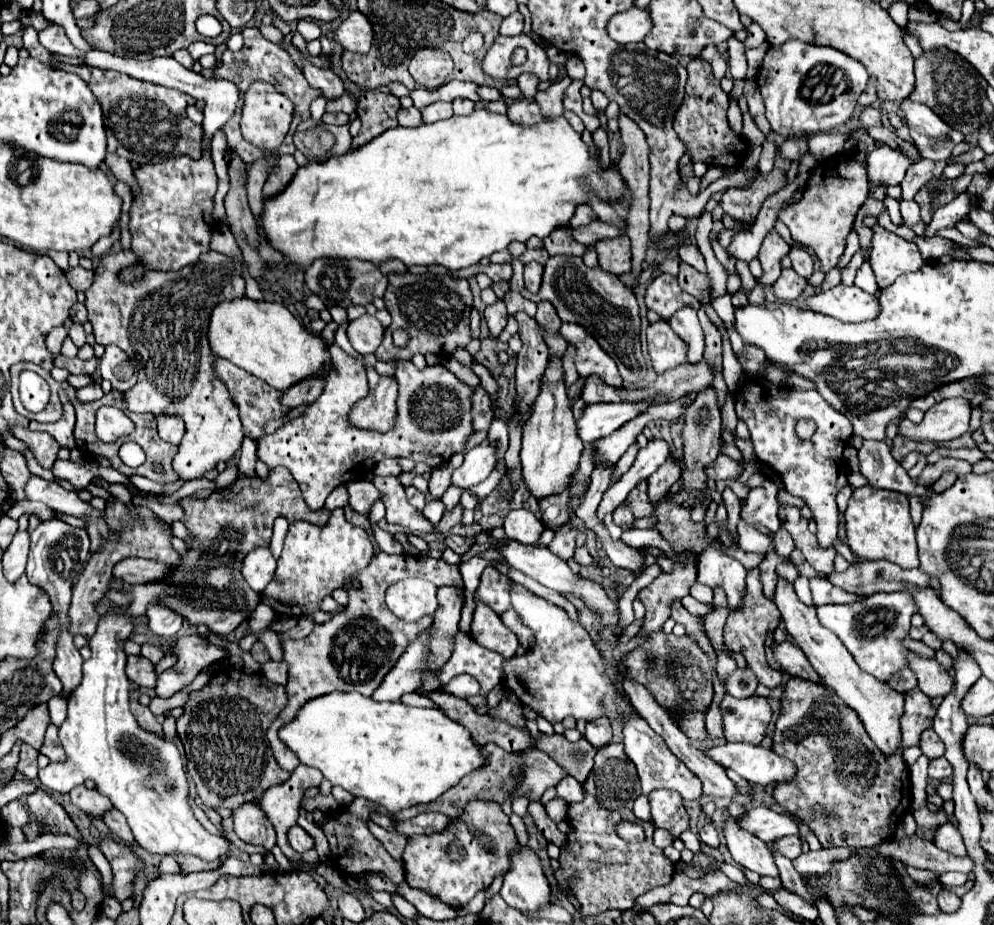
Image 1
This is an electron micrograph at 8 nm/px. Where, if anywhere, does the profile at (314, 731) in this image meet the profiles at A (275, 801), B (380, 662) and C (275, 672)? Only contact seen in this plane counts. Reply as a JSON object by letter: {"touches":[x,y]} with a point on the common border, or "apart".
{"A":{"touches":[313,767]},"B":{"touches":[302,706]},"C":"apart"}

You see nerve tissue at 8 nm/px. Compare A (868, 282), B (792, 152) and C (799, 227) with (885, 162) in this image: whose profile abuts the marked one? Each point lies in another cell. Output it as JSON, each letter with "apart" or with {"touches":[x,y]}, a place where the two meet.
{"A":"apart","B":"apart","C":{"touches":[867,175]}}

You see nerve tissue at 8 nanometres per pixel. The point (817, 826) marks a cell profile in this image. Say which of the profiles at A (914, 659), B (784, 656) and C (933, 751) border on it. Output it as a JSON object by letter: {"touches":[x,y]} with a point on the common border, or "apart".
{"A":{"touches":[924,692]},"B":{"touches":[806,679]},"C":{"touches":[921,734]}}

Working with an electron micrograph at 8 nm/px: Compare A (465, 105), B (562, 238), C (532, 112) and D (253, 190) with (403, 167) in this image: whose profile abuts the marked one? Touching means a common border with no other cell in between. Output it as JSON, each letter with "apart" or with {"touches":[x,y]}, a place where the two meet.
{"A":{"touches":[467,113]},"B":{"touches":[555,230]},"C":{"touches":[522,123]},"D":{"touches":[263,209]}}

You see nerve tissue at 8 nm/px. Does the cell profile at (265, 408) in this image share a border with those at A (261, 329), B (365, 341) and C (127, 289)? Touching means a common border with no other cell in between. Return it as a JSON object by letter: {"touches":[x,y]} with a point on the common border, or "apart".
{"A":{"touches":[250,373]},"B":"apart","C":{"touches":[230,394]}}

